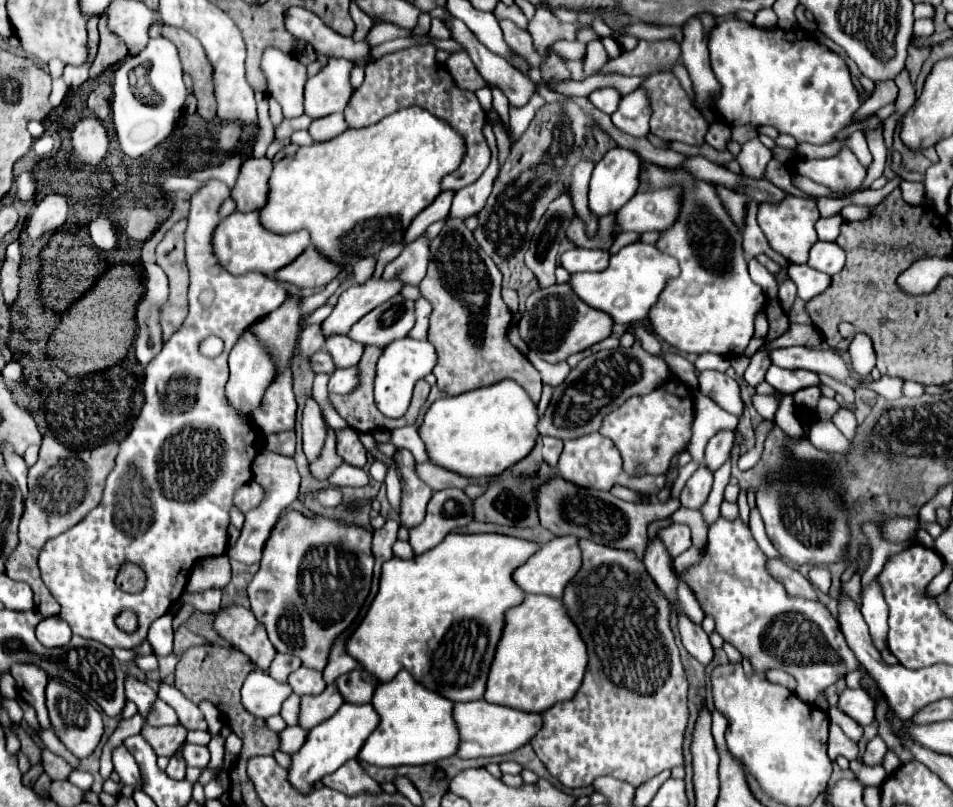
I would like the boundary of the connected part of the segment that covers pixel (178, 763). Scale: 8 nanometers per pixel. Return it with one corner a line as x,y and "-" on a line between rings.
186,742
176,750
176,754
170,758
170,764
166,768
166,774
170,774
170,778
174,778
174,780
184,780
184,774
186,774
186,760
182,756
184,746
186,746

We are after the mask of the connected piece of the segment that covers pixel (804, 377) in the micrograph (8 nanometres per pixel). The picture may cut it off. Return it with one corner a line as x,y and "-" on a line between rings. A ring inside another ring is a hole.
770,366
766,372
766,382
776,390
794,394
796,390
818,386
820,378
816,372
810,372
810,370
786,370
780,366

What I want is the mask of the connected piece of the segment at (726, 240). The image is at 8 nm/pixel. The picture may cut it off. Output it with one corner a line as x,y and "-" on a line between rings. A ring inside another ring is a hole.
640,156
638,192
680,188
680,212
672,226
660,230
656,248
678,260
680,274
670,278
650,310
654,334
684,352
716,352
738,356
748,346
754,320
766,306
766,296
748,274
742,232
724,208
714,182
698,180
686,168
666,168

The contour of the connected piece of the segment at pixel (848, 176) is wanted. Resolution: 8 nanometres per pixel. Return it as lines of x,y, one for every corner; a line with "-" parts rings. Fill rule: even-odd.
848,148
824,160
798,160
794,164
794,172
824,184
836,194
852,194
860,190
866,178
866,168

